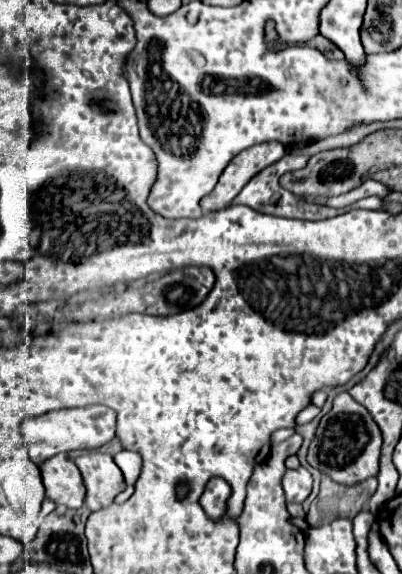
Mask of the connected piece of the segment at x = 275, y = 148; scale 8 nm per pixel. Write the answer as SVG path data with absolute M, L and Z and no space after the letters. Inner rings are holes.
M266 141L260 145L252 145L244 151L240 151L224 169L224 173L218 179L216 189L200 201L202 211L218 211L226 209L232 199L242 191L242 187L262 169L268 165L280 161L286 155L286 147L276 141Z

